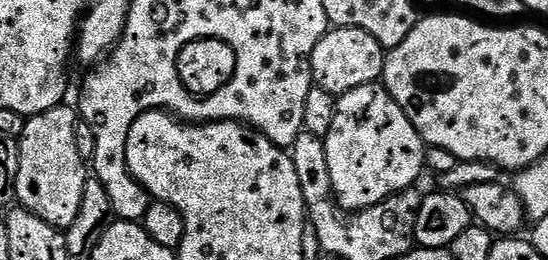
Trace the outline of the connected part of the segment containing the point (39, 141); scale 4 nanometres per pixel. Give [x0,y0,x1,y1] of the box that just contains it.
[17,103,90,231]

